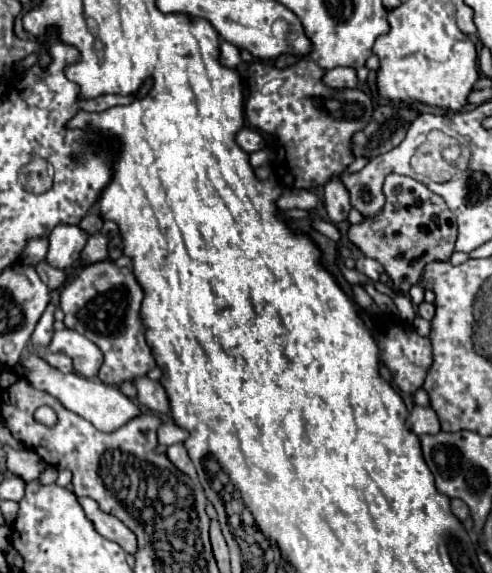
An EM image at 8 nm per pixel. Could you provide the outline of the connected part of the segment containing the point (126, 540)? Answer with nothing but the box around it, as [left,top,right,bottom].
[78,499,138,555]

